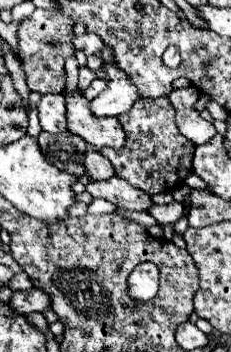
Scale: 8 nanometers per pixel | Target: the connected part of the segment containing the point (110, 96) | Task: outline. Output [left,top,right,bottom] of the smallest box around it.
[91,63,141,117]

